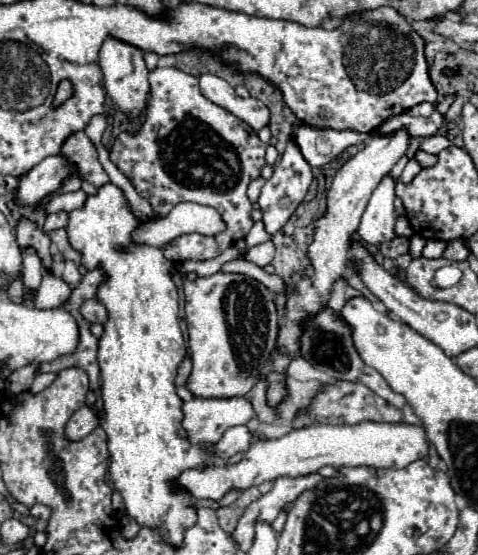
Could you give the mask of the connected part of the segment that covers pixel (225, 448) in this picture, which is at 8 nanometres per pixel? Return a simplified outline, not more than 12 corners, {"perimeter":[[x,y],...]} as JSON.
{"perimeter":[[246,425],[230,427],[216,443],[216,457],[246,453],[252,433]]}

